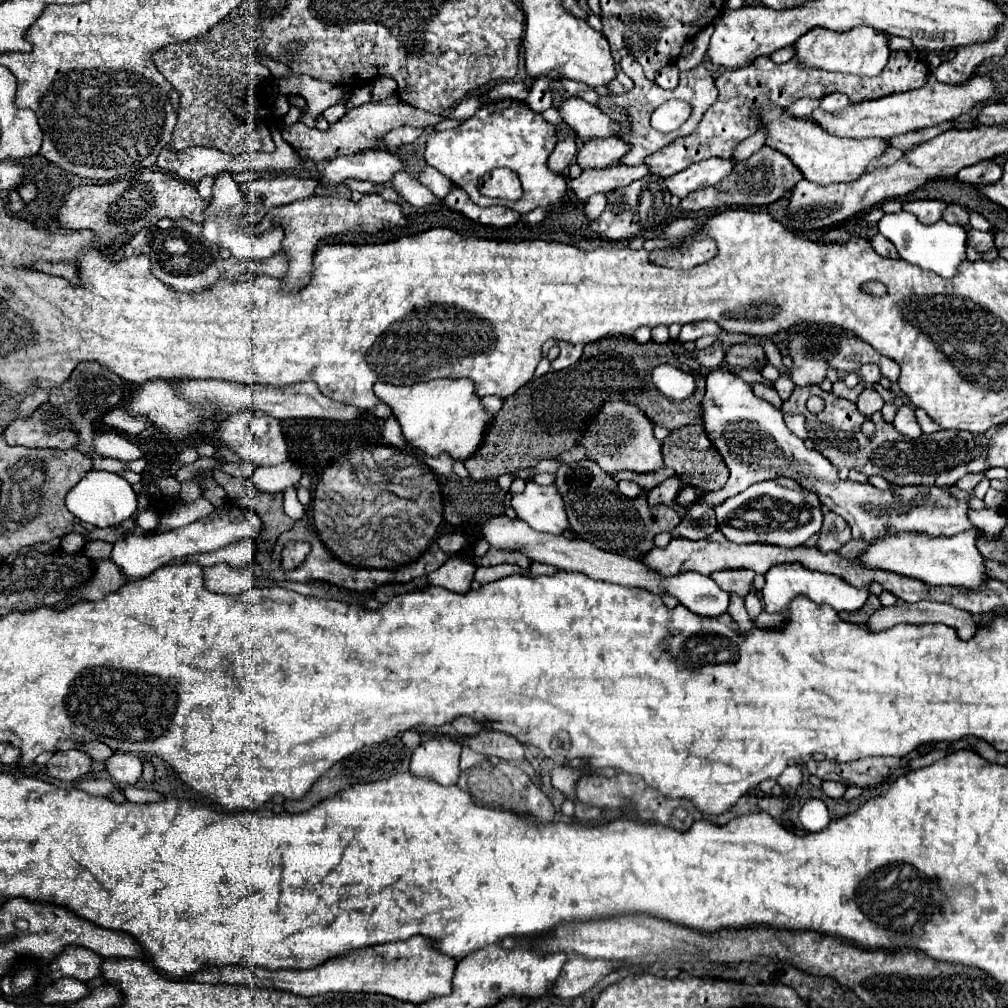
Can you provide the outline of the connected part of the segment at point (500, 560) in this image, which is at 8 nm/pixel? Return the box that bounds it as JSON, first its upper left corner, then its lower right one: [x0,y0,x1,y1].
[476,548,532,568]

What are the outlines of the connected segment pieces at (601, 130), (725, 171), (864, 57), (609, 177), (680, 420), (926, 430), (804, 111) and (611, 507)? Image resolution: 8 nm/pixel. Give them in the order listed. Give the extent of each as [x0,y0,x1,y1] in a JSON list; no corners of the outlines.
[[560,98,620,140],[666,158,736,198],[794,28,890,76],[572,164,648,200],[464,336,704,480],[915,409,940,434],[784,98,818,118],[556,460,680,558]]

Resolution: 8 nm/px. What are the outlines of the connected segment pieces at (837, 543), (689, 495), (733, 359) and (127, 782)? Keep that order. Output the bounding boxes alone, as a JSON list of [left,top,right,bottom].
[[818,512,852,550],[676,486,698,508],[726,344,766,368],[106,752,142,786]]

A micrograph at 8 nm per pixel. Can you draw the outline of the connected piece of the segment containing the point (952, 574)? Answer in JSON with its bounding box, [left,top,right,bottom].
[860,528,990,592]

